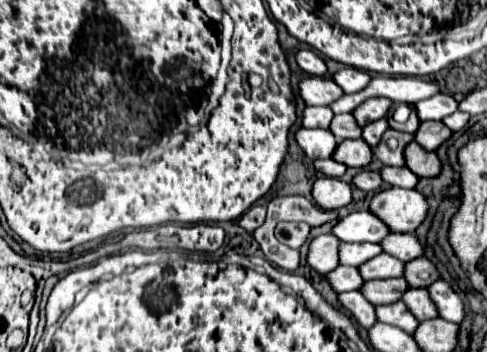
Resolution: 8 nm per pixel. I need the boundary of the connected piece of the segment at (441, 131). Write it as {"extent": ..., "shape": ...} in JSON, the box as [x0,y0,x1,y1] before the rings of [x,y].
{"extent":[414,122,452,150],"shape":[[[422,122],[414,134],[416,142],[426,150],[436,150],[440,144],[450,140],[452,130],[444,122]]]}

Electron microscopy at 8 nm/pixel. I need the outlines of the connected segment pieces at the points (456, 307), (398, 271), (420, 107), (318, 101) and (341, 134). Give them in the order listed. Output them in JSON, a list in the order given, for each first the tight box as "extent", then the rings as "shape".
[{"extent":[428,280,466,324],"shape":[[[444,280],[434,282],[432,286],[428,286],[428,292],[432,292],[432,300],[434,300],[436,308],[440,308],[440,316],[444,320],[458,322],[458,324],[464,320],[464,316],[466,316],[464,302],[462,302],[460,294],[454,292],[448,282],[444,282]]]},{"extent":[360,254,404,280],"shape":[[[380,254],[372,260],[368,260],[368,264],[360,266],[360,274],[364,276],[364,280],[374,280],[374,278],[400,278],[404,276],[404,262],[396,260],[390,254]]]},{"extent":[414,94,458,120],"shape":[[[436,94],[428,100],[422,100],[418,104],[414,104],[420,120],[444,120],[446,116],[450,116],[452,112],[458,110],[458,102],[450,96],[450,94]]]},{"extent":[300,76,344,106],"shape":[[[312,76],[300,82],[300,94],[308,106],[330,106],[344,96],[344,90],[332,78]]]},{"extent":[330,114,362,140],"shape":[[[338,114],[334,116],[330,124],[330,132],[336,136],[336,140],[346,140],[346,138],[360,138],[362,128],[358,126],[356,118],[352,114]]]}]

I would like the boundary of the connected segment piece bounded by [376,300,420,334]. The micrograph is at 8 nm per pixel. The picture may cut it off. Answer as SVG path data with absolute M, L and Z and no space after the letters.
M402 300L396 302L396 304L376 306L376 316L378 316L378 322L398 326L398 328L402 328L408 334L414 334L416 328L418 328L418 324L420 324L416 320L416 316L412 316L412 312L406 308L406 304Z

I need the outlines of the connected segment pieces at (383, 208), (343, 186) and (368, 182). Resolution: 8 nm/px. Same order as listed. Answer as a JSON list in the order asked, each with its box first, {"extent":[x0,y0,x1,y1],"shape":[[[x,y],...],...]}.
[{"extent":[370,188,428,232],"shape":[[[388,188],[372,198],[370,212],[380,216],[392,232],[414,232],[428,216],[428,202],[418,190]]]},{"extent":[312,178,352,210],"shape":[[[320,178],[314,182],[312,196],[322,210],[338,210],[352,202],[352,184],[338,178]]]},{"extent":[352,170,382,192],"shape":[[[364,170],[364,172],[360,172],[354,180],[352,180],[352,184],[356,186],[356,188],[360,188],[360,190],[364,190],[364,192],[368,192],[368,190],[374,190],[374,192],[378,192],[380,188],[382,188],[382,178],[380,178],[380,172],[370,172],[370,170]]]}]

